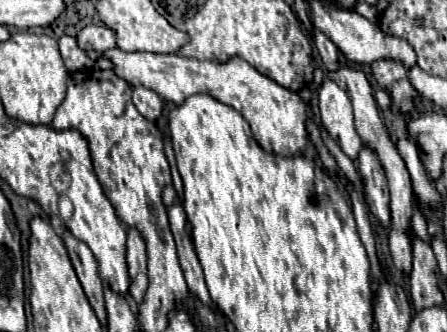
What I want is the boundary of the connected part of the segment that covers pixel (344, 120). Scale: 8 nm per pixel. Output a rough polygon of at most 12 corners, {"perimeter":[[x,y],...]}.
{"perimeter":[[325,79],[319,111],[331,139],[351,161],[363,141],[347,91]]}

